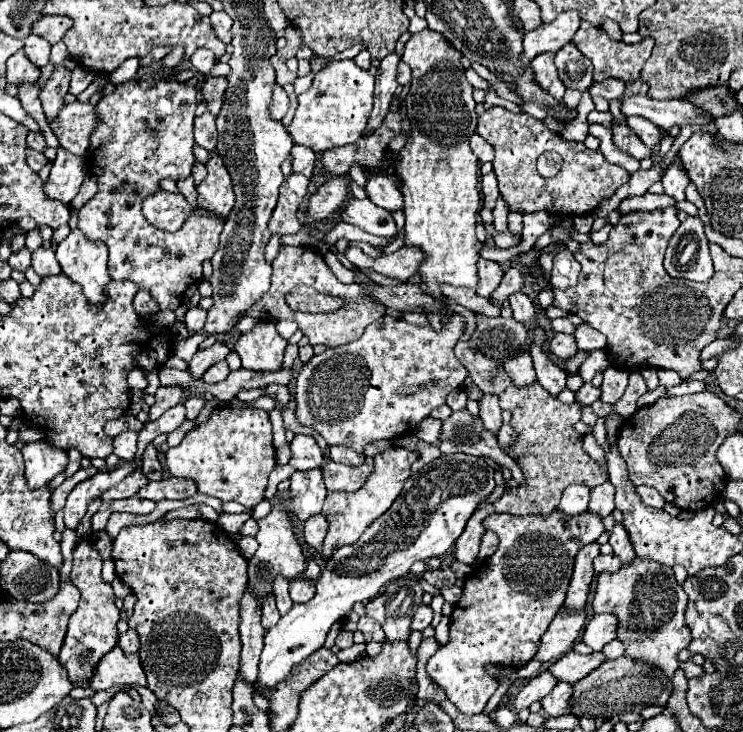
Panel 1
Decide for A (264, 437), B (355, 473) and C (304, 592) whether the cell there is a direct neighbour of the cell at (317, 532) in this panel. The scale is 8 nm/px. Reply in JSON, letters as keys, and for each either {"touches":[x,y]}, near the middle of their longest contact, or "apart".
{"A":"apart","B":"apart","C":"apart"}

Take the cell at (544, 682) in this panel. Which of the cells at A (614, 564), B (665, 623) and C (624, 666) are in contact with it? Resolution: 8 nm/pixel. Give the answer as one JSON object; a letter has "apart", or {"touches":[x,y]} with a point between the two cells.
{"A":"apart","B":"apart","C":"apart"}

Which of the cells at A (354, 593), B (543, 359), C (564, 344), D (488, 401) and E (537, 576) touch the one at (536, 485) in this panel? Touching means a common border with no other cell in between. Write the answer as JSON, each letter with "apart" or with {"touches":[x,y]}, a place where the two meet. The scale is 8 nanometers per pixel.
{"A":{"touches":[465,526]},"B":{"touches":[545,389]},"C":"apart","D":{"touches":[499,403]},"E":{"touches":[515,514]}}

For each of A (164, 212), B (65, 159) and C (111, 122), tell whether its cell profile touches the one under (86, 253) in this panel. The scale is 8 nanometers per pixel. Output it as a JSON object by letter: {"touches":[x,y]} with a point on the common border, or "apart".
{"A":"apart","B":"apart","C":{"touches":[105,246]}}

